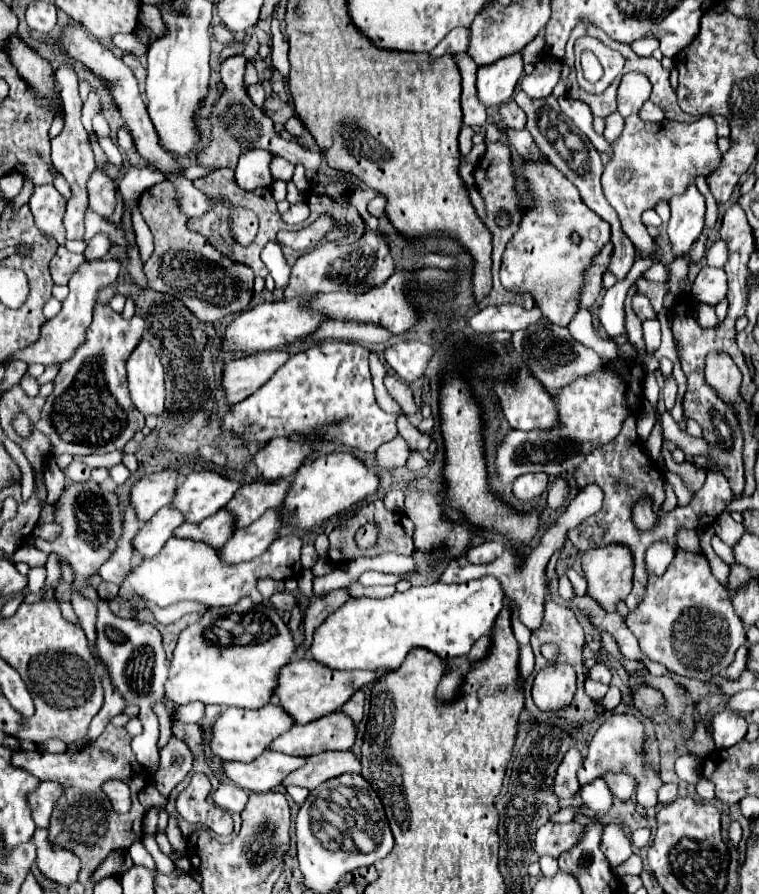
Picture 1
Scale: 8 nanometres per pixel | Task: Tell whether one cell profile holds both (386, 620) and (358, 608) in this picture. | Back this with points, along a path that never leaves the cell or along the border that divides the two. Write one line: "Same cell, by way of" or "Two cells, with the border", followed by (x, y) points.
Same cell, by way of (369, 623)

